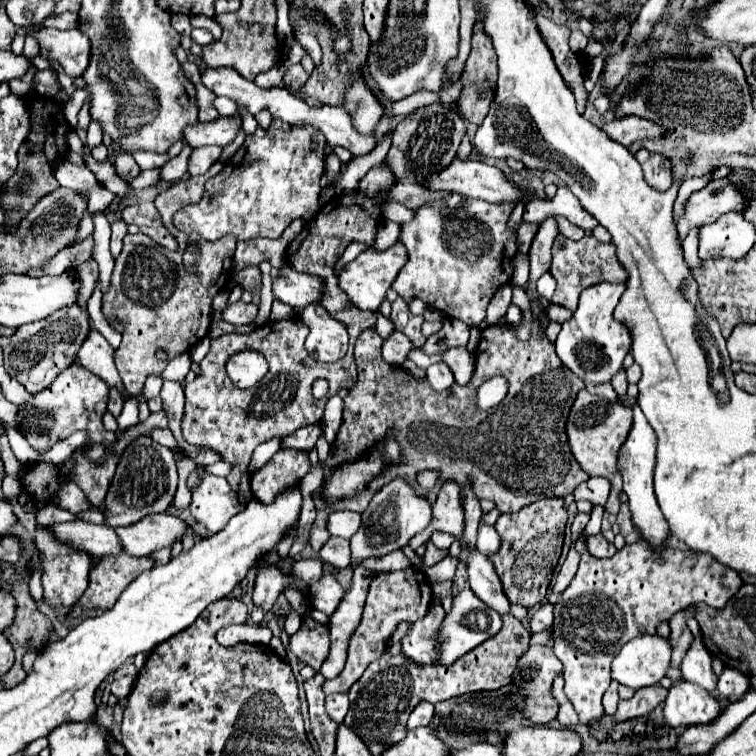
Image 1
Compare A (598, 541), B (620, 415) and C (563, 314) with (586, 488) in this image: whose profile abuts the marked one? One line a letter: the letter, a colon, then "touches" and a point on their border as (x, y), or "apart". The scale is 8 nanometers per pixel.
A: apart
B: touches (609, 485)
C: apart

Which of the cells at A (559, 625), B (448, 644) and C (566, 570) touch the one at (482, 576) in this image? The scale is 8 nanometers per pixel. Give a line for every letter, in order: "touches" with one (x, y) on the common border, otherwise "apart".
A: apart
B: touches (485, 602)
C: apart

